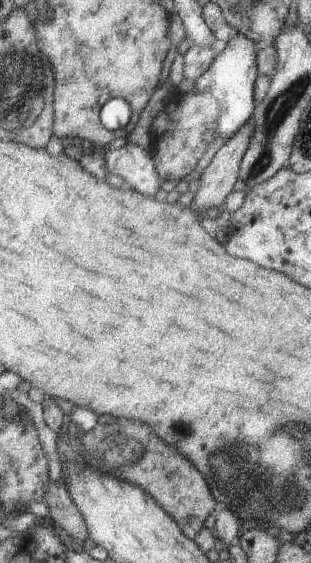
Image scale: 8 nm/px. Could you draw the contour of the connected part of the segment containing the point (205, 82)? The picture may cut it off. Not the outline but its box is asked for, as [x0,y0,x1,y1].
[194,35,258,143]

